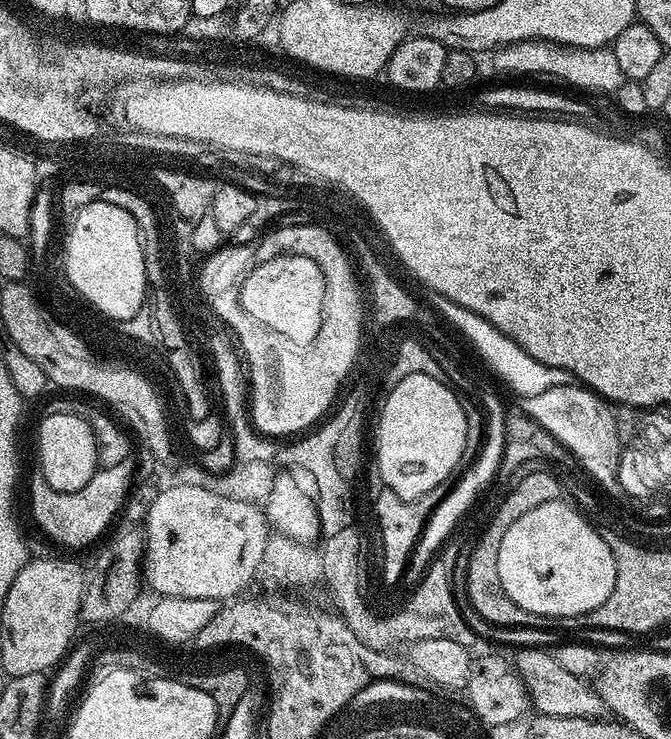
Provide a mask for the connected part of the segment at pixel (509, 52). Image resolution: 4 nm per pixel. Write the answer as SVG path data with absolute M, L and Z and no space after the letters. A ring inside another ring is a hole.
M523 40L517 44L507 44L491 53L492 64L500 72L509 72L512 76L532 76L537 72L540 76L557 76L576 88L585 88L588 92L608 92L615 94L624 80L622 70L618 70L611 47L606 48L571 48L566 44L554 44L550 40Z

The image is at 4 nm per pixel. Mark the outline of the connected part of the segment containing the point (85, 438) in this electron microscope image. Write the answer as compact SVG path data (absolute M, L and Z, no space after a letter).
M66 410L52 412L41 422L36 432L36 456L46 482L59 492L81 491L94 477L100 463L94 430L90 430L85 420Z

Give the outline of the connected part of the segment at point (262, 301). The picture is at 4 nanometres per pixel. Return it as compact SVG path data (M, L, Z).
M280 256L270 258L269 261L260 260L246 276L239 286L240 307L251 316L261 316L273 330L280 328L280 332L288 332L288 336L312 336L316 332L316 320L320 320L319 304L324 296L324 284L321 272L315 272L315 262L310 258L296 256Z

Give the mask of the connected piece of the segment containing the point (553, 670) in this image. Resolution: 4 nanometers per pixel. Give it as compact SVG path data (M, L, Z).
M517 647L514 653L516 653L516 660L514 659L516 673L520 675L524 687L528 690L531 707L539 715L583 720L599 720L605 715L605 704L594 691L593 685L583 676L570 674L570 670L564 669L547 647Z

